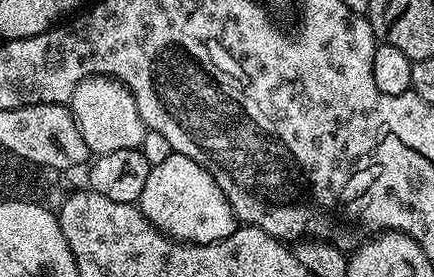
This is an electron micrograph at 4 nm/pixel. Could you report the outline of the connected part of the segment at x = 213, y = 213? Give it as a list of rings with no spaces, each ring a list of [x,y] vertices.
[[[172,154],[165,157],[165,161],[154,164],[149,173],[149,181],[145,181],[145,189],[141,189],[138,208],[143,215],[158,231],[180,243],[212,243],[221,241],[233,234],[237,226],[237,220],[225,193],[221,193],[221,185],[213,181],[213,177],[197,161],[193,161],[184,155]]]

